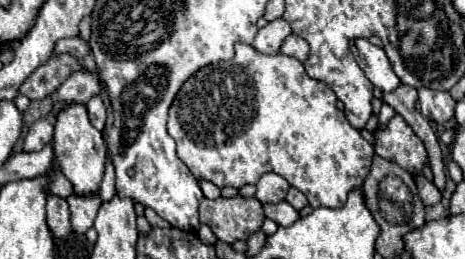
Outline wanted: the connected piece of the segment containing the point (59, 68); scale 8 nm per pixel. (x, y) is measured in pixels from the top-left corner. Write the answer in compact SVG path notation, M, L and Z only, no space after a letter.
M56 54L44 66L36 68L34 74L20 86L20 94L30 100L42 100L52 94L72 72L80 70L82 64L70 54Z

